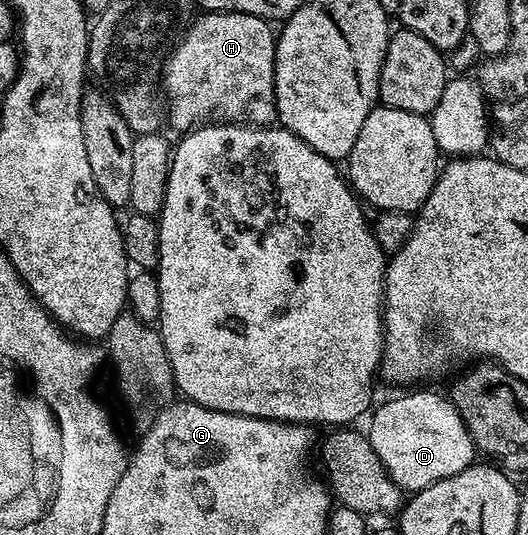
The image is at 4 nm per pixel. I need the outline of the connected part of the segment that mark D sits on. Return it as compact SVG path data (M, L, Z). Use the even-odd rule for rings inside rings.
M416 388L413 394L404 394L401 398L392 398L371 411L372 423L366 427L366 433L372 450L382 460L386 472L400 486L401 491L415 492L425 490L430 484L438 480L446 480L458 472L462 472L467 466L473 465L478 451L472 445L472 437L462 420L462 416L456 411L456 405L447 397L435 394L428 388Z

